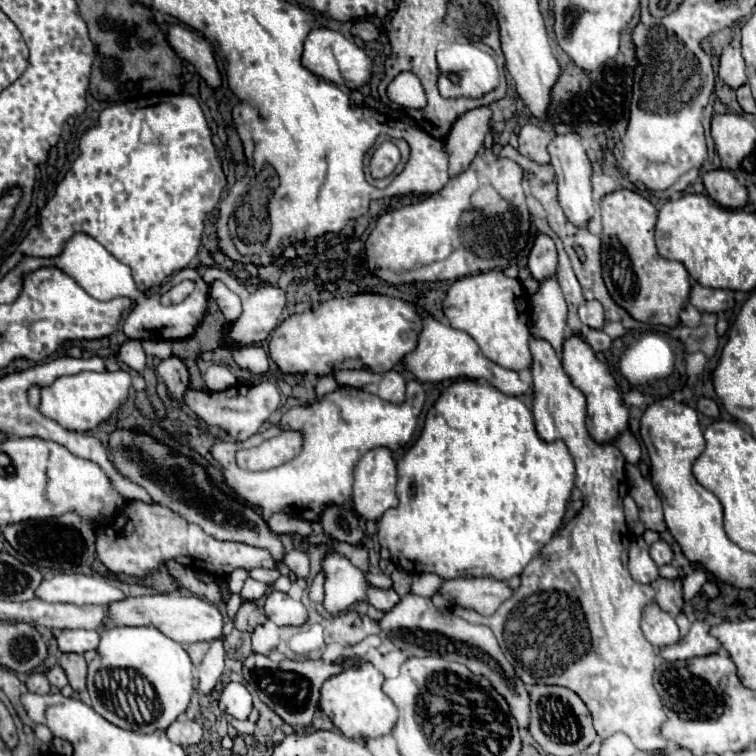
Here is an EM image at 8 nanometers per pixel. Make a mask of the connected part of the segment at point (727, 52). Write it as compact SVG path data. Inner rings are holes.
M733 38L733 42L723 50L721 64L719 64L719 76L735 90L747 82L739 38Z

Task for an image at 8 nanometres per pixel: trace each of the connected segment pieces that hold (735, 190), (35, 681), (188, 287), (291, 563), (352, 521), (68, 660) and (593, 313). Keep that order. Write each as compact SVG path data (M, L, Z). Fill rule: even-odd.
M711 170L703 174L707 194L725 208L743 208L747 202L747 190L741 186L729 170Z
M29 674L25 680L25 686L29 692L35 692L35 694L47 694L51 690L51 686L43 674Z
M184 280L175 285L169 291L161 296L161 303L164 305L174 305L181 303L191 292L195 284L192 281Z
M291 550L291 552L287 552L283 556L281 562L287 564L291 568L291 572L295 572L297 576L307 578L307 574L309 574L309 556L307 556L307 552L303 552L303 550Z
M329 506L321 514L321 526L325 534L331 536L333 540L347 542L353 546L359 546L365 536L363 522L355 516L355 512L339 508L339 506Z
M61 654L59 664L65 670L71 688L79 694L85 694L85 678L87 678L85 658L81 654Z
M589 300L589 302L585 302L585 308L587 308L585 324L589 328L603 328L603 324L605 324L605 320L603 320L603 306L597 300Z

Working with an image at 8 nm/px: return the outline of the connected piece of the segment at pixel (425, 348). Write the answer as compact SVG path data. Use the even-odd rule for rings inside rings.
M427 316L423 318L423 330L417 342L417 348L405 356L405 368L419 380L419 382L441 382L441 380L457 380L457 378L475 378L475 380L485 380L499 388L501 392L509 396L521 396L529 390L525 382L519 380L517 372L507 370L503 366L497 366L489 358L483 356L479 350L477 342L461 330L455 330L451 326L441 324L439 320Z

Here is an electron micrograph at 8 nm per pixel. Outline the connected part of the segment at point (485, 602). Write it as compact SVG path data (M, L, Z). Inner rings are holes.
M455 578L445 580L439 590L451 604L473 608L483 616L491 616L509 596L513 588L497 578Z

